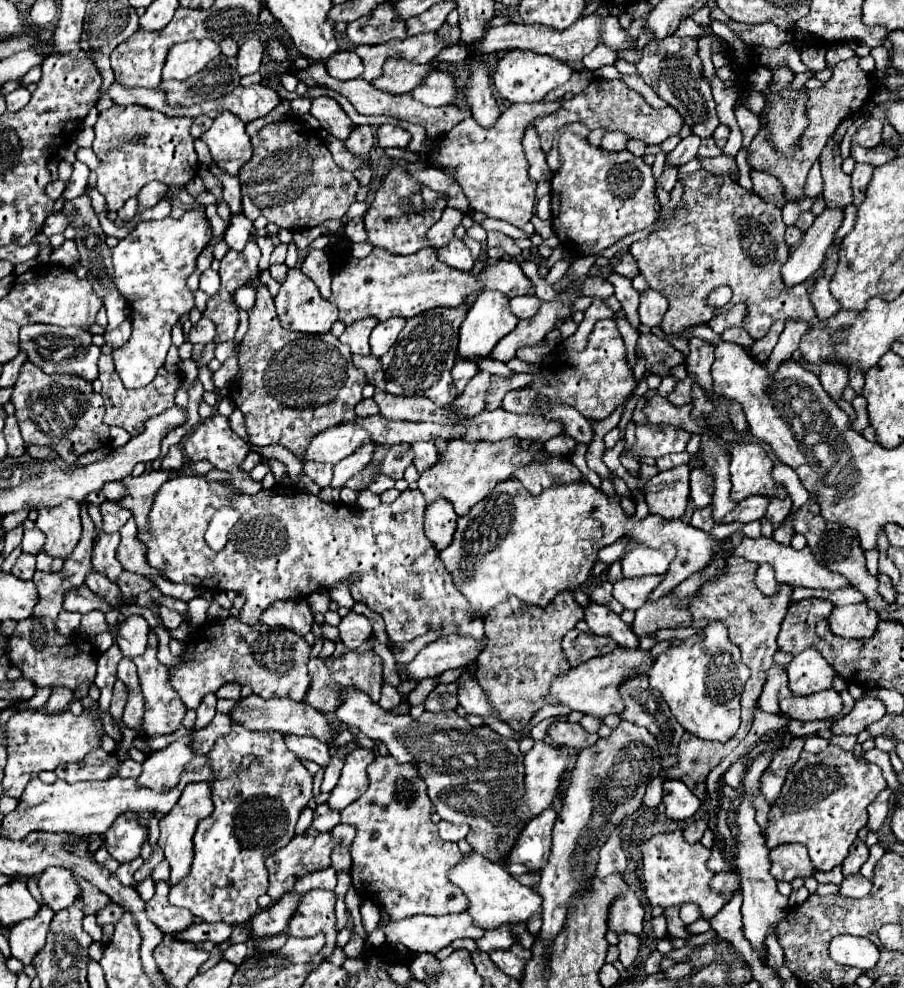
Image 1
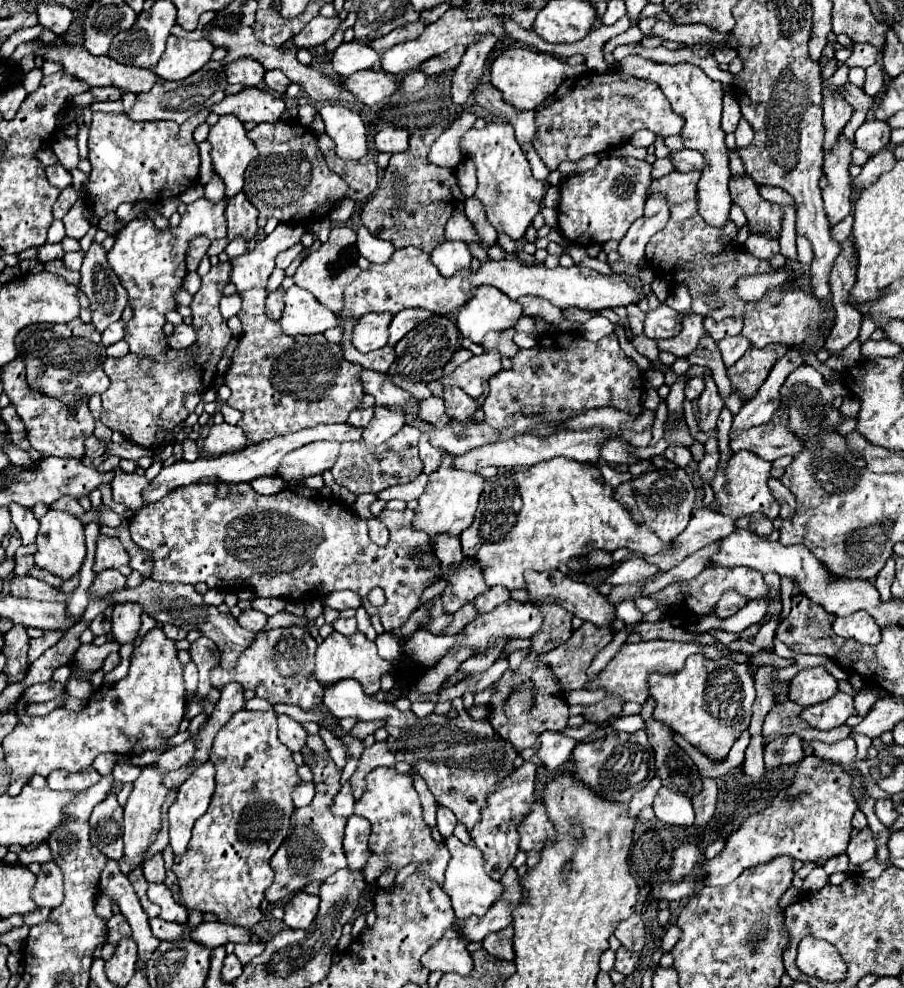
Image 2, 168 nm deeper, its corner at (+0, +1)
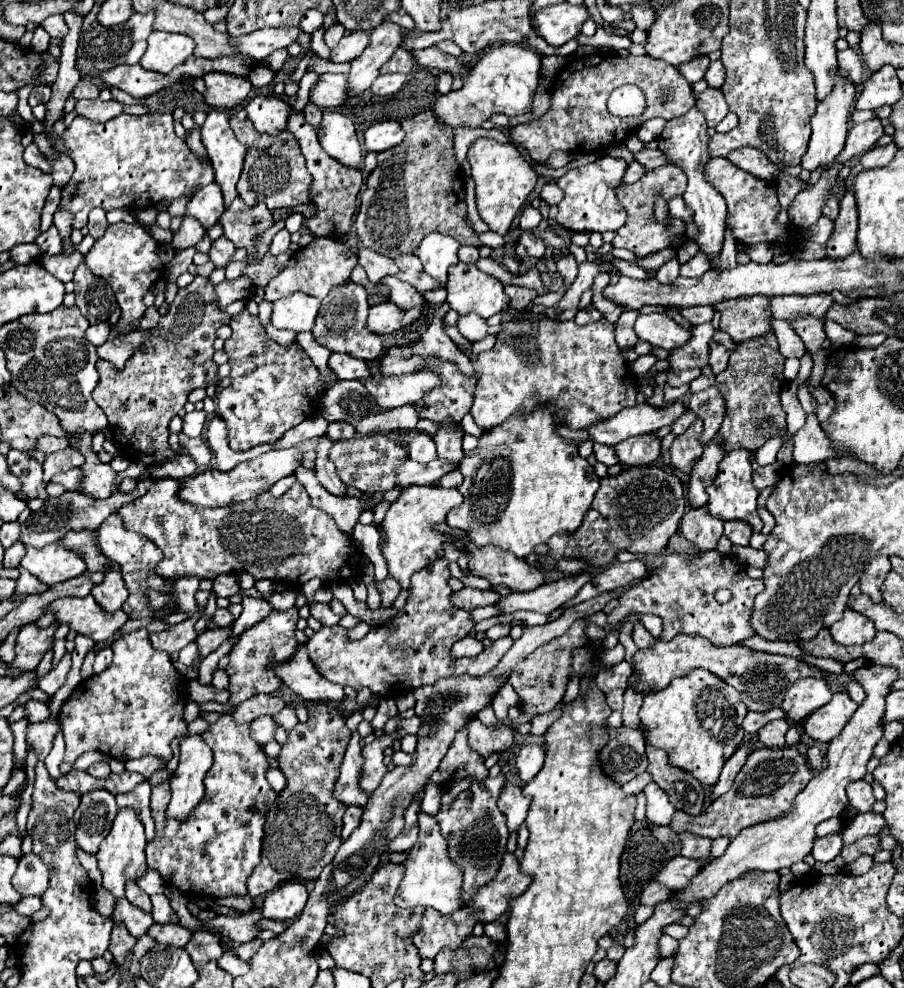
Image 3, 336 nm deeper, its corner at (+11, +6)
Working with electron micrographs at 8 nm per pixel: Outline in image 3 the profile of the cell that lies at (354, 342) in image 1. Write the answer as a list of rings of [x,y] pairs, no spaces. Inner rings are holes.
[[[382,302],[374,308],[370,308],[370,316],[368,316],[368,328],[374,334],[392,334],[396,330],[402,330],[404,326],[414,324],[424,310],[420,308],[410,308],[408,312],[402,312],[402,308],[396,308],[396,304]]]

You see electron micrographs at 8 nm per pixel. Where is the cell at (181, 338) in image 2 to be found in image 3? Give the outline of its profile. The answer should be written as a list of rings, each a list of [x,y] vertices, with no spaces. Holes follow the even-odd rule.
[[[134,330],[134,332],[126,334],[126,336],[108,340],[108,342],[104,342],[102,346],[96,348],[98,358],[100,358],[100,360],[108,360],[108,362],[112,362],[116,368],[124,368],[126,360],[132,356],[132,352],[134,352],[138,346],[144,344],[146,336],[148,336],[146,330],[144,330],[144,332]]]

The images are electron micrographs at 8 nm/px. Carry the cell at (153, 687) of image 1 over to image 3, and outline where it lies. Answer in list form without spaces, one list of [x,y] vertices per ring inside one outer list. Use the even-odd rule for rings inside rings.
[[[138,630],[120,636],[112,644],[114,660],[112,664],[102,672],[96,674],[84,682],[70,694],[70,698],[62,704],[58,722],[65,740],[65,755],[60,764],[60,770],[68,774],[72,770],[72,764],[78,756],[90,750],[98,750],[110,758],[116,758],[120,762],[128,762],[140,756],[160,756],[162,760],[172,760],[172,748],[170,742],[174,738],[188,734],[188,724],[184,722],[184,706],[188,704],[188,682],[186,678],[174,668],[168,654],[156,652],[150,644],[148,630]]]

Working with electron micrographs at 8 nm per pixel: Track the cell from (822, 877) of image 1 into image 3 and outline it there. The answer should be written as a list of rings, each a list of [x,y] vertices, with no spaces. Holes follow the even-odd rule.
[[[828,834],[824,838],[816,838],[814,840],[814,848],[812,848],[812,856],[818,862],[830,862],[834,860],[842,850],[842,834]]]

